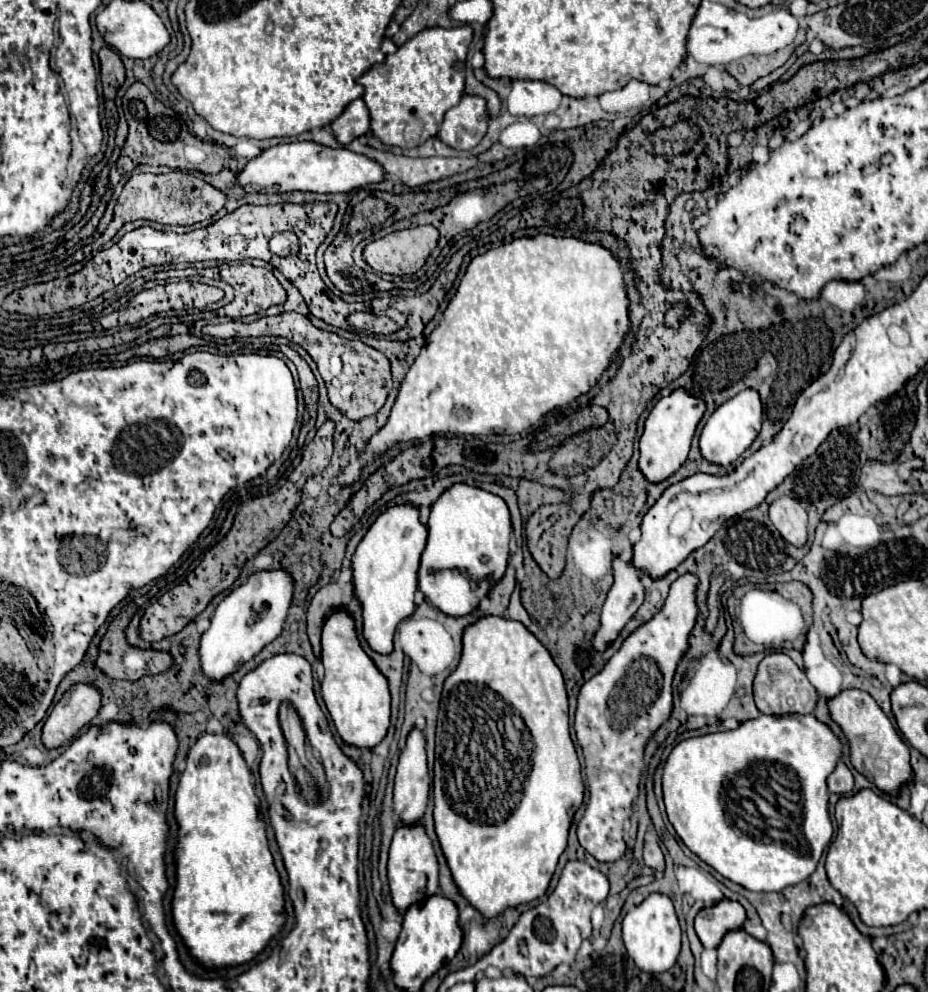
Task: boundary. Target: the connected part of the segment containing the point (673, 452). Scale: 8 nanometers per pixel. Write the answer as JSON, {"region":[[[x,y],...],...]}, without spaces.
{"region":[[[683,388],[661,398],[653,406],[649,418],[645,420],[645,430],[639,438],[639,470],[647,482],[657,484],[665,478],[671,478],[683,466],[703,412],[705,402],[699,400],[697,396],[687,394]]]}

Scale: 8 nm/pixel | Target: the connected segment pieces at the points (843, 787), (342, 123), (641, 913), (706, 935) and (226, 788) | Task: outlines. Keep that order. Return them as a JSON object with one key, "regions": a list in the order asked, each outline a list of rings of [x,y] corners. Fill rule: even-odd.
{"regions":[[[[839,762],[837,768],[833,770],[833,774],[829,776],[827,786],[829,786],[829,792],[833,792],[833,794],[841,794],[841,796],[849,794],[853,790],[853,786],[855,786],[851,770],[843,762]]],[[[361,98],[353,100],[343,114],[331,124],[335,138],[341,144],[349,144],[351,140],[363,136],[369,130],[369,110]]],[[[651,894],[635,910],[627,912],[623,920],[623,940],[629,956],[643,972],[659,974],[671,970],[681,950],[681,928],[673,910],[673,902],[663,894]]],[[[721,900],[719,904],[705,908],[695,918],[695,932],[701,944],[709,948],[717,948],[723,936],[731,930],[743,928],[745,922],[745,908],[739,902]]],[[[203,734],[189,750],[187,768],[181,774],[175,792],[173,814],[179,824],[179,838],[173,850],[177,884],[173,888],[171,914],[175,930],[179,932],[191,958],[207,970],[251,962],[285,924],[285,890],[269,852],[265,820],[259,812],[259,798],[249,778],[249,768],[237,744],[227,734]]]]}

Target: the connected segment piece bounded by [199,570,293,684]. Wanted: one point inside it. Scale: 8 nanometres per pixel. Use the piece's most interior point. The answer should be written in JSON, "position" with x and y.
{"position":[253,615]}

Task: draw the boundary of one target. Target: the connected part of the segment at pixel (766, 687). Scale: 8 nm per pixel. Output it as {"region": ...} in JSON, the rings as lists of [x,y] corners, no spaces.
{"region":[[[783,652],[769,654],[761,660],[753,682],[753,692],[755,692],[755,704],[763,714],[773,714],[773,716],[783,716],[793,712],[809,714],[817,706],[817,690],[811,686],[805,672]]]}

